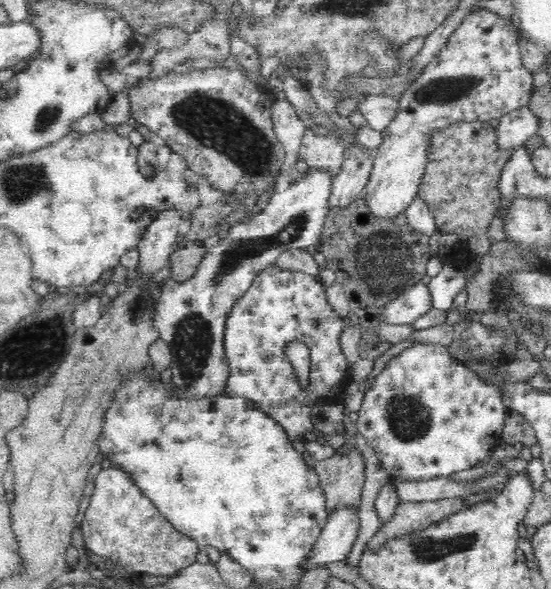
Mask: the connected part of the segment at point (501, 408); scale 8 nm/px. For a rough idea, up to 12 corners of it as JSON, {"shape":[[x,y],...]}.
{"shape":[[444,344],[374,376],[354,420],[395,482],[503,444],[499,390]]}

